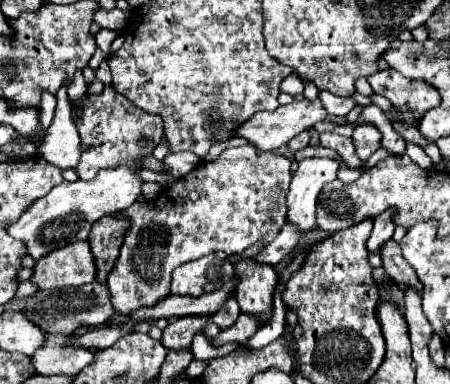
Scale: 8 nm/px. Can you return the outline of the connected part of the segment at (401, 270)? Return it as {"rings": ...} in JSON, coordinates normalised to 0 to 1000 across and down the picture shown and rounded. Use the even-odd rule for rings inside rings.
{"rings":[[[876,625],[858,630],[858,641],[849,646],[849,661],[844,661],[849,682],[853,682],[853,703],[862,714],[862,724],[884,740],[893,755],[898,750],[920,750],[929,766],[938,766],[938,740],[920,708],[920,698],[893,672],[893,656],[889,656],[889,635],[880,635]]]}

